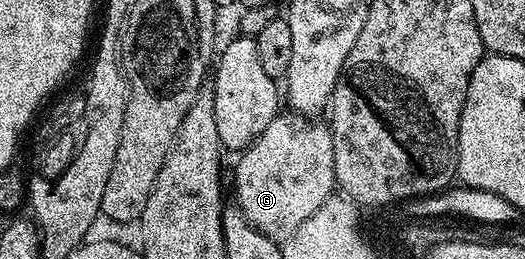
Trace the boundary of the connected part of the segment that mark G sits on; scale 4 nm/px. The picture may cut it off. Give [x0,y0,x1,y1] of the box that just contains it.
[234,114,336,242]

